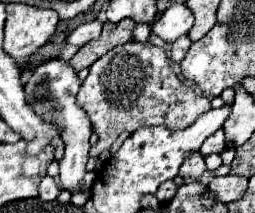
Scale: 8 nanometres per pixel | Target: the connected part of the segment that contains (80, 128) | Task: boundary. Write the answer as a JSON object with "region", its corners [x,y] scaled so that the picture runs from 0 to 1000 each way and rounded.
{"region":[[[208,272],[184,282],[169,300],[153,300],[122,366],[98,394],[98,460],[106,488],[137,516],[145,545],[161,545],[161,563],[216,582],[216,592],[247,592],[247,667],[255,667],[255,732],[231,761],[239,770],[239,808],[231,808],[231,845],[247,864],[255,892],[302,892],[318,836],[333,826],[333,770],[349,751],[349,638],[357,638],[357,573],[341,526],[302,488],[302,432],[318,413],[318,376],[302,357],[302,338],[286,329],[286,310],[271,310],[271,291]]]}

